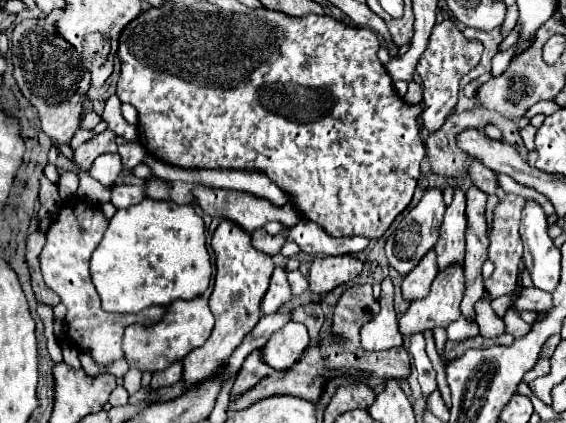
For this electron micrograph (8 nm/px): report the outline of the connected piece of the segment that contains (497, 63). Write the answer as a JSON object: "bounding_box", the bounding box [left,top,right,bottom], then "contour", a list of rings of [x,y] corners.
{"bounding_box":[492,43,522,75],"contour":[[[514,43],[514,45],[512,45],[512,47],[508,47],[506,51],[500,51],[500,53],[492,59],[492,75],[500,75],[500,73],[508,67],[510,59],[516,55],[516,51],[518,51],[520,47],[522,47],[520,43]]]}

